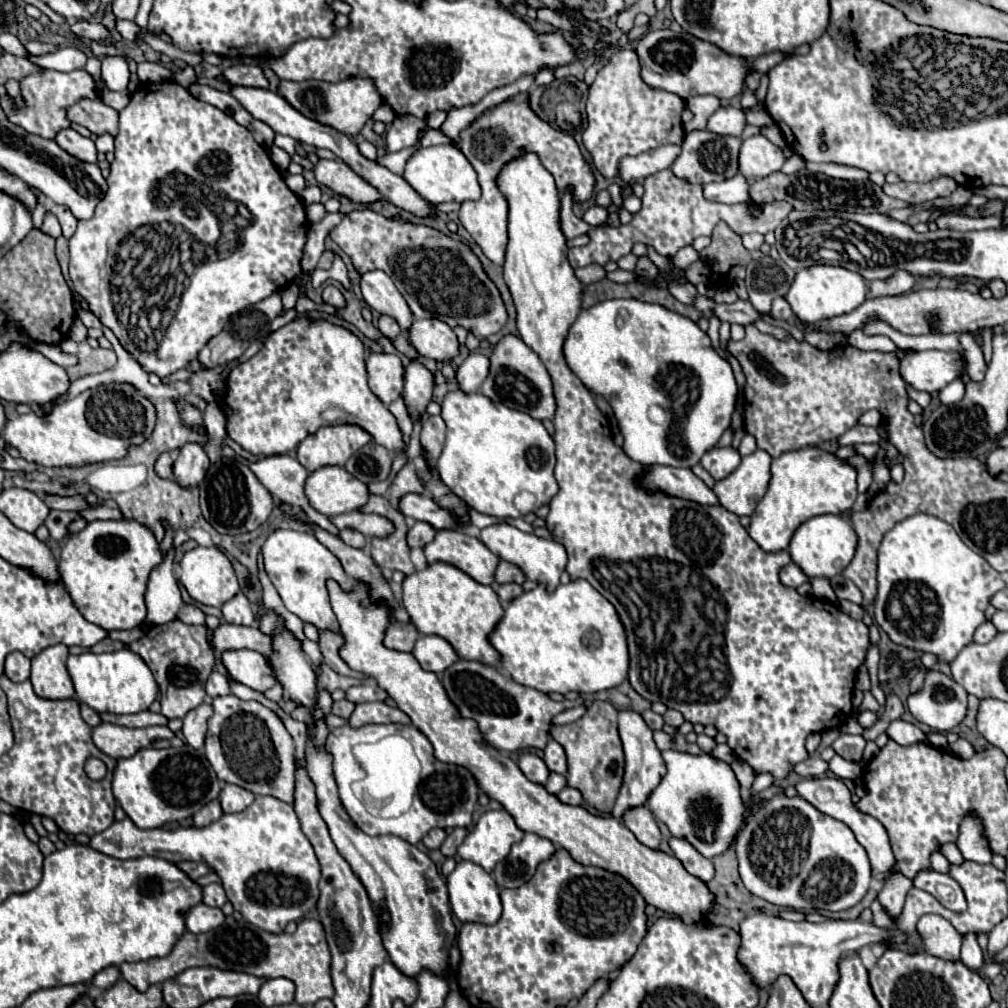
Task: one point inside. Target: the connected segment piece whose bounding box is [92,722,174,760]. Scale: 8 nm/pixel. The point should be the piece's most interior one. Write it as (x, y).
(118, 742)

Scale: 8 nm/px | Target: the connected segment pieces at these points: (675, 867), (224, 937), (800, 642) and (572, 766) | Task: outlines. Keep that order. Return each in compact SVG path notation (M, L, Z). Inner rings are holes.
M328 580L328 592L332 610L340 624L340 634L346 640L340 656L352 670L364 672L378 680L378 686L384 688L392 700L396 700L398 708L406 712L412 724L432 742L434 754L440 762L454 762L468 768L476 776L480 790L498 800L514 816L518 828L560 844L580 864L600 866L608 872L624 876L644 896L644 900L658 910L676 914L684 922L698 922L700 916L708 914L714 896L708 892L704 882L686 872L678 858L668 856L662 850L646 848L622 822L612 816L600 818L592 816L582 806L562 804L556 796L548 794L544 786L530 782L520 772L518 764L514 764L508 756L490 748L476 730L476 722L460 718L436 674L424 672L412 654L388 650L382 644L390 614L386 608L368 600L364 584L356 582L352 592L344 592L336 582Z
M304 918L298 924L298 930L294 934L272 934L266 930L260 930L252 924L236 924L236 926L222 926L218 930L210 930L204 934L192 934L184 932L182 938L176 942L172 952L164 958L150 958L144 962L134 964L122 964L120 972L122 978L128 980L134 988L140 992L148 990L148 986L164 984L166 980L174 978L176 974L184 972L186 968L220 968L220 970L234 970L234 972L246 972L258 978L288 978L296 986L294 1002L296 1004L314 1004L322 998L332 998L334 988L330 980L330 952L328 944L322 932L322 926L318 920Z
M526 154L524 158L512 160L510 164L504 166L502 174L498 176L498 188L508 200L508 250L506 250L506 260L504 260L504 280L512 292L516 312L518 312L518 334L524 340L528 348L532 348L538 358L544 362L552 384L554 384L554 396L556 396L556 416L554 416L554 442L556 442L556 480L558 480L558 494L550 502L550 512L546 516L546 526L552 534L552 540L560 542L566 552L568 552L568 566L566 572L570 574L570 580L588 580L612 606L616 608L620 622L626 630L626 640L628 640L628 652L630 652L630 670L628 670L628 680L632 688L646 700L650 702L662 702L668 708L680 710L686 722L692 724L712 724L720 734L726 736L726 744L734 750L734 754L744 760L754 774L772 774L774 780L784 780L794 772L794 766L798 762L804 762L808 758L806 750L806 738L808 734L814 732L824 732L828 728L836 728L846 722L846 716L852 712L852 690L854 690L854 678L858 666L864 662L866 648L868 648L868 628L864 622L852 620L848 614L844 614L836 604L822 602L814 596L800 596L794 588L782 586L778 580L778 572L782 566L790 562L788 552L778 552L778 554L766 554L758 548L758 544L748 536L746 528L742 528L740 520L736 514L724 510L722 506L702 506L696 502L664 496L664 494L646 494L644 490L634 486L634 476L642 472L642 464L630 460L620 446L614 444L612 432L608 426L606 416L598 410L594 402L594 394L580 382L580 378L568 368L564 354L562 354L562 342L568 334L570 324L580 312L580 300L582 300L582 284L576 280L572 266L568 264L566 258L566 238L560 230L558 224L558 214L560 214L560 196L554 184L552 174L542 166L536 154ZM616 500L630 500L630 506L622 506Z
M596 700L580 720L564 726L552 726L550 730L550 736L564 748L568 758L568 786L580 790L584 802L604 814L610 814L614 808L616 794L620 794L624 780L624 750L618 736L616 712L618 710L610 702Z

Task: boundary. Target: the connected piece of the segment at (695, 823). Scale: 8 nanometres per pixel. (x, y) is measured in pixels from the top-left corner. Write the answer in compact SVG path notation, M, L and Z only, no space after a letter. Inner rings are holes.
M664 750L662 758L668 772L648 798L648 808L670 828L672 836L688 840L704 858L712 860L726 852L744 818L740 784L730 766L714 760L710 754L692 756L676 750Z

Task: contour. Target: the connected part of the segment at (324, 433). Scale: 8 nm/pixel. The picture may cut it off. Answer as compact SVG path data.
M352 424L324 426L298 446L298 462L308 472L320 466L344 466L344 462L370 440L372 436L368 432Z

